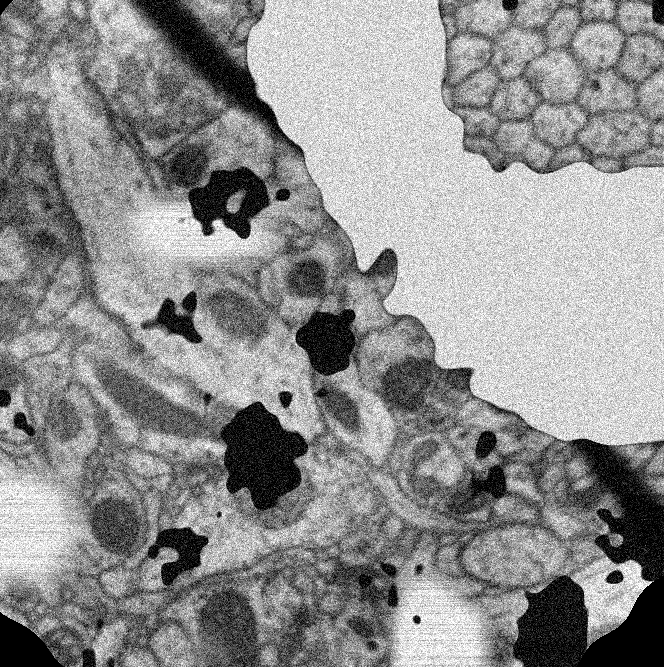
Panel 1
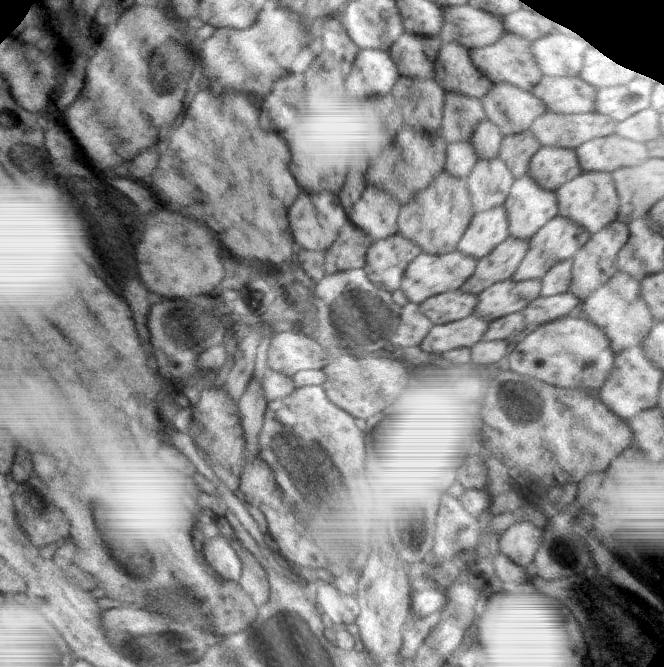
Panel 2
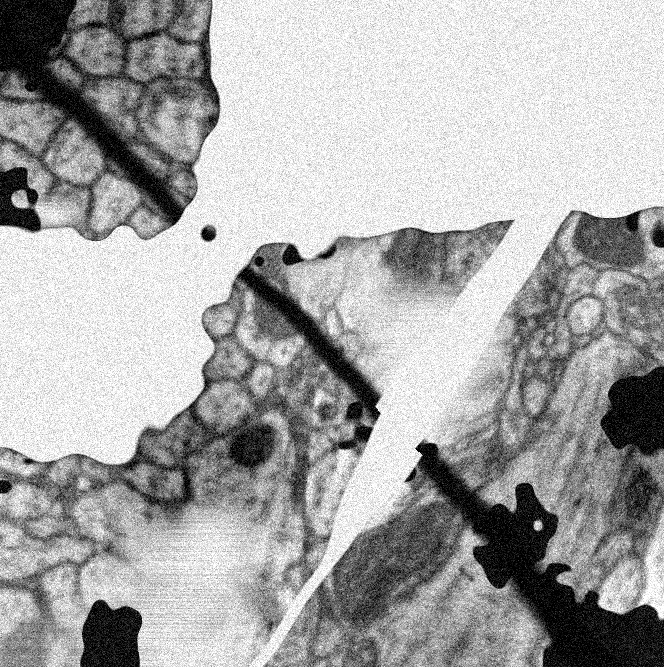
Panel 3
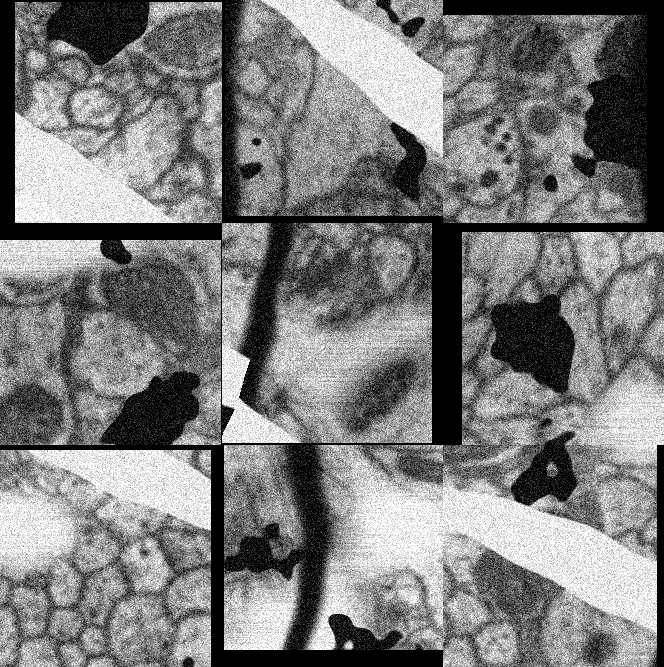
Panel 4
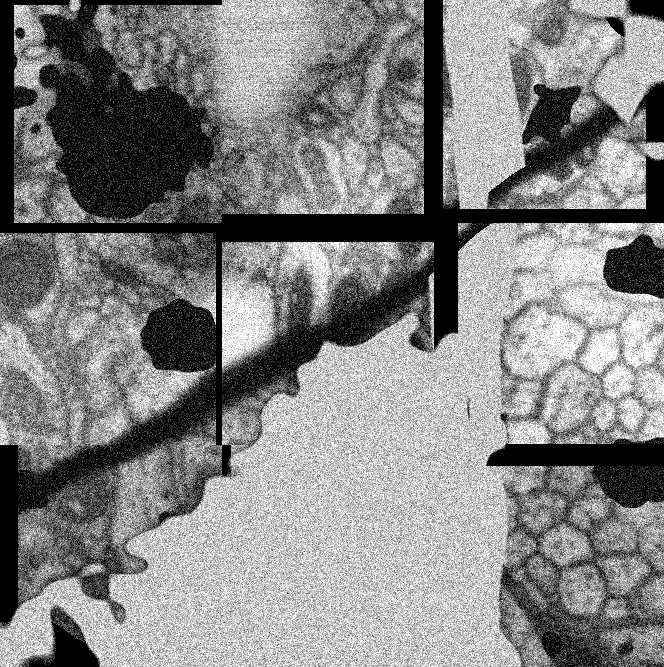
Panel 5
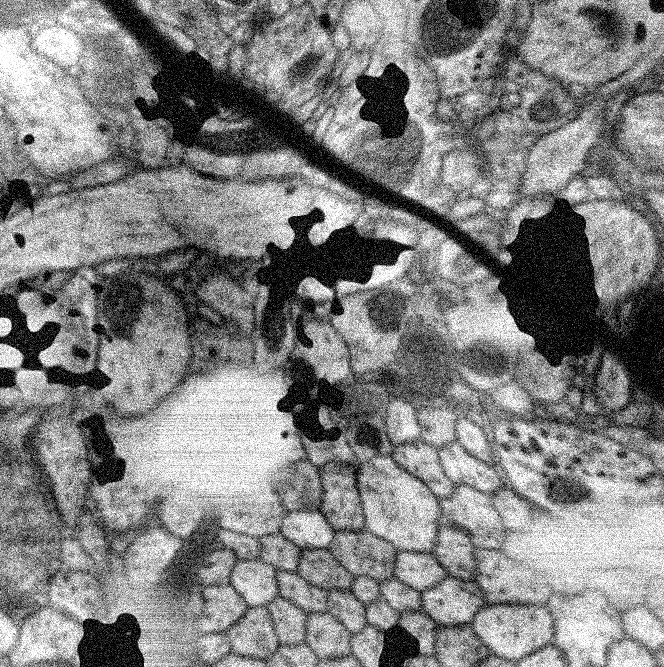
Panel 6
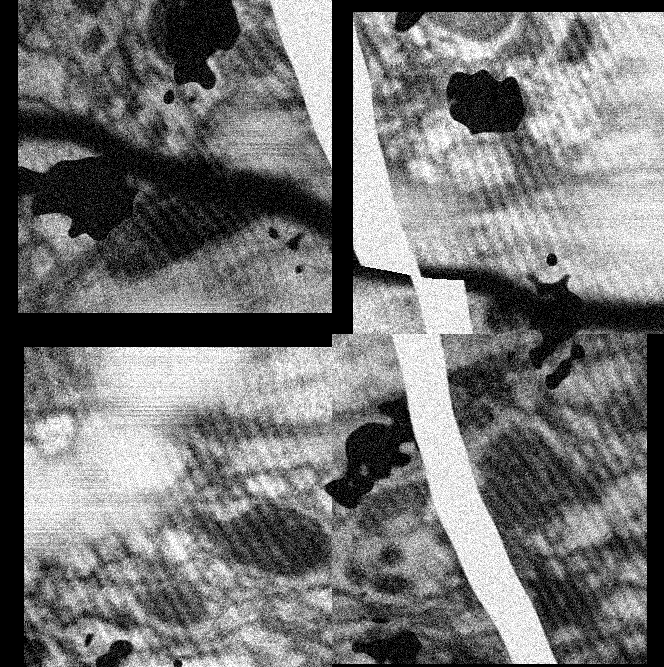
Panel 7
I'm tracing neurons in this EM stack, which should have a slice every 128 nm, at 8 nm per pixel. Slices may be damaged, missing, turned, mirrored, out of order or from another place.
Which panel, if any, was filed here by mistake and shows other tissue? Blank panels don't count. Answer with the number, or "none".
7

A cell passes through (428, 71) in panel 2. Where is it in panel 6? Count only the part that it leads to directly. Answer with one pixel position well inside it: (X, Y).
(290, 619)

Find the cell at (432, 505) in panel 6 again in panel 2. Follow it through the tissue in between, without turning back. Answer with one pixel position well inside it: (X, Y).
(426, 278)

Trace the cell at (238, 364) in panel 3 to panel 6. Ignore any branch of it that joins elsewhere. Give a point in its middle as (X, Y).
(299, 484)

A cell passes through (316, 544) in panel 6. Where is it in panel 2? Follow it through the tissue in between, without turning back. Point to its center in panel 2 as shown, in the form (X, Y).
(377, 216)

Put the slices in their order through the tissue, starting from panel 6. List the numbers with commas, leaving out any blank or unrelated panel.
6, 1, 5, 4, 3, 2

